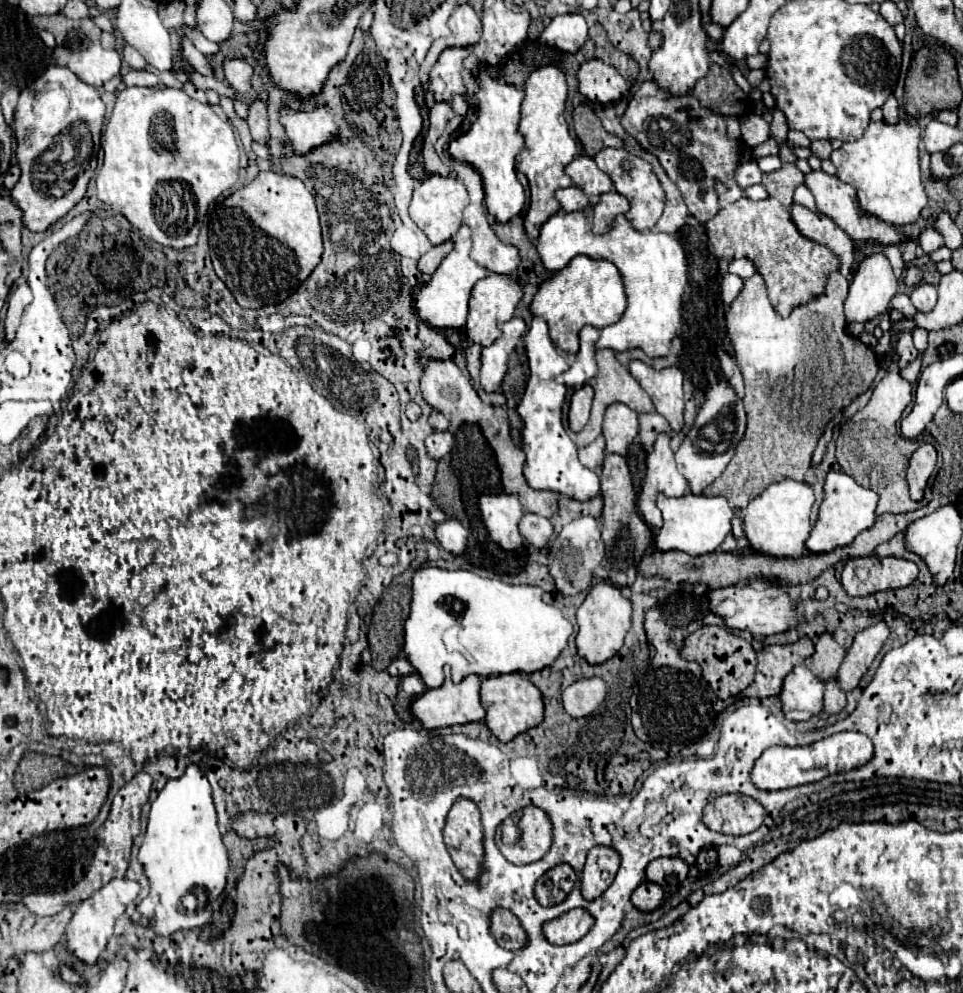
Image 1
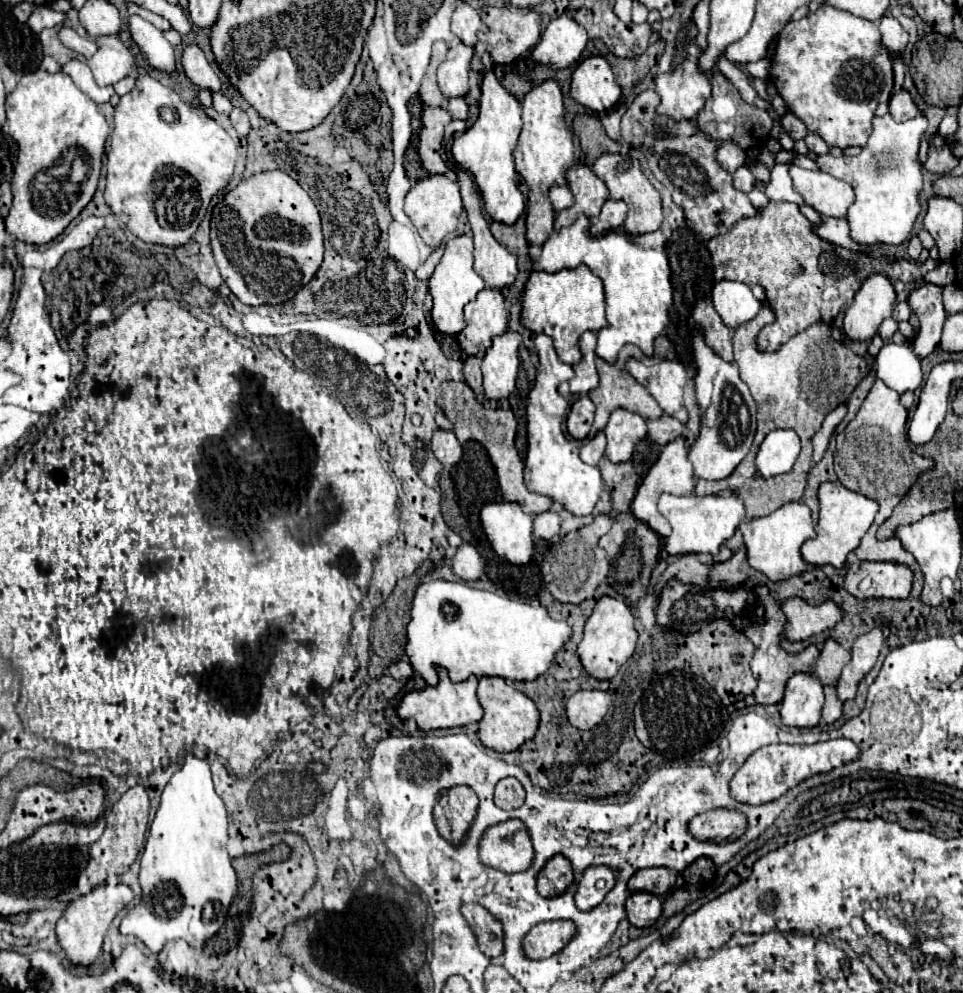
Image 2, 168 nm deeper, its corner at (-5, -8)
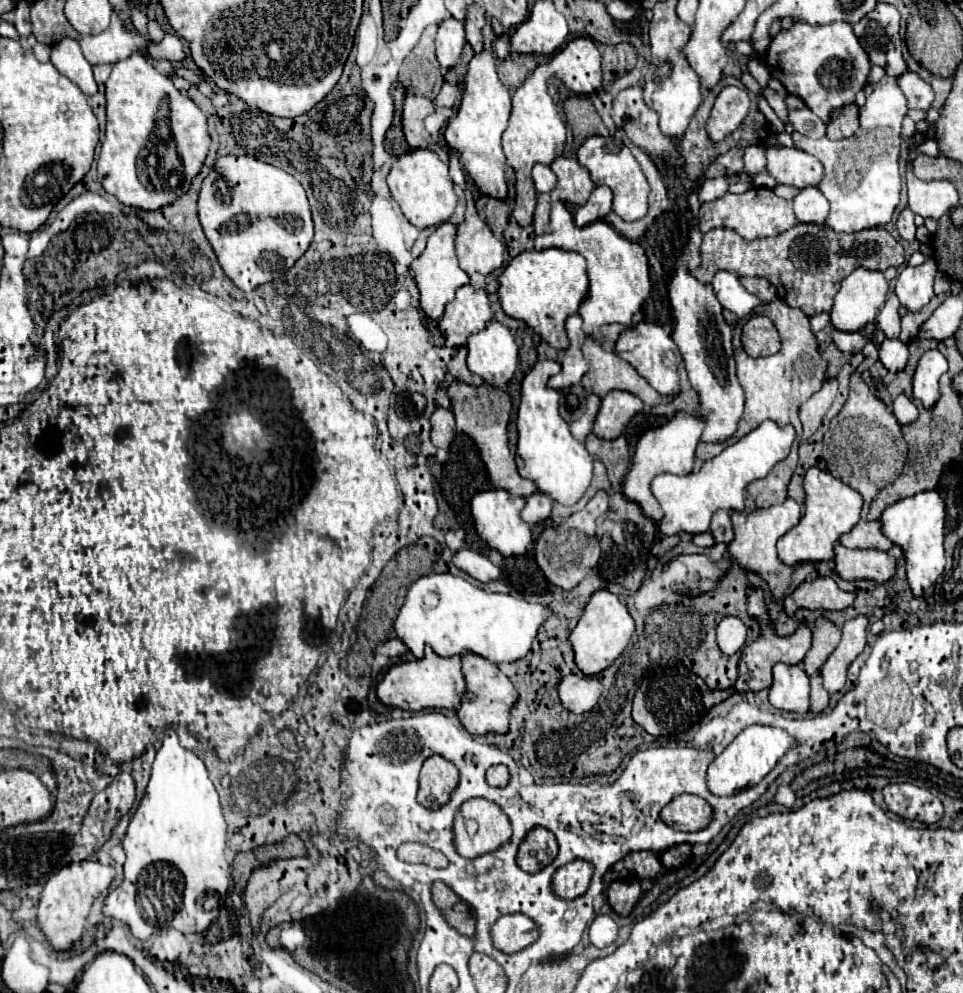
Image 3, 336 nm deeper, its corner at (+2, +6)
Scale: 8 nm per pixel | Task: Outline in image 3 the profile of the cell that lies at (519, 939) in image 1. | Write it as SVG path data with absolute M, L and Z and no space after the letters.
M435 881L433 883L433 901L443 911L445 919L461 935L467 935L467 937L475 935L475 917L473 917L469 905L457 893L453 893L453 889L449 889L441 881Z

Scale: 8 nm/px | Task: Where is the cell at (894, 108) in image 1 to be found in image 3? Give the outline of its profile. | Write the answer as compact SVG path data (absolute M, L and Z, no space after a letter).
M907 71L907 73L899 75L897 85L905 93L905 97L909 101L909 109L925 109L927 111L931 107L933 91L917 73Z

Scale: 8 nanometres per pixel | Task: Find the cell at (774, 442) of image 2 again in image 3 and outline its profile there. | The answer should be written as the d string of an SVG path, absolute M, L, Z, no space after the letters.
M763 421L743 439L723 449L723 453L719 453L711 461L705 461L697 473L685 477L669 473L657 475L651 483L651 491L665 513L665 517L659 521L659 531L663 535L679 535L679 533L697 535L709 531L711 517L717 509L743 511L745 487L751 481L765 477L777 463L781 463L789 455L793 439L795 439L793 425L779 427L775 421Z

